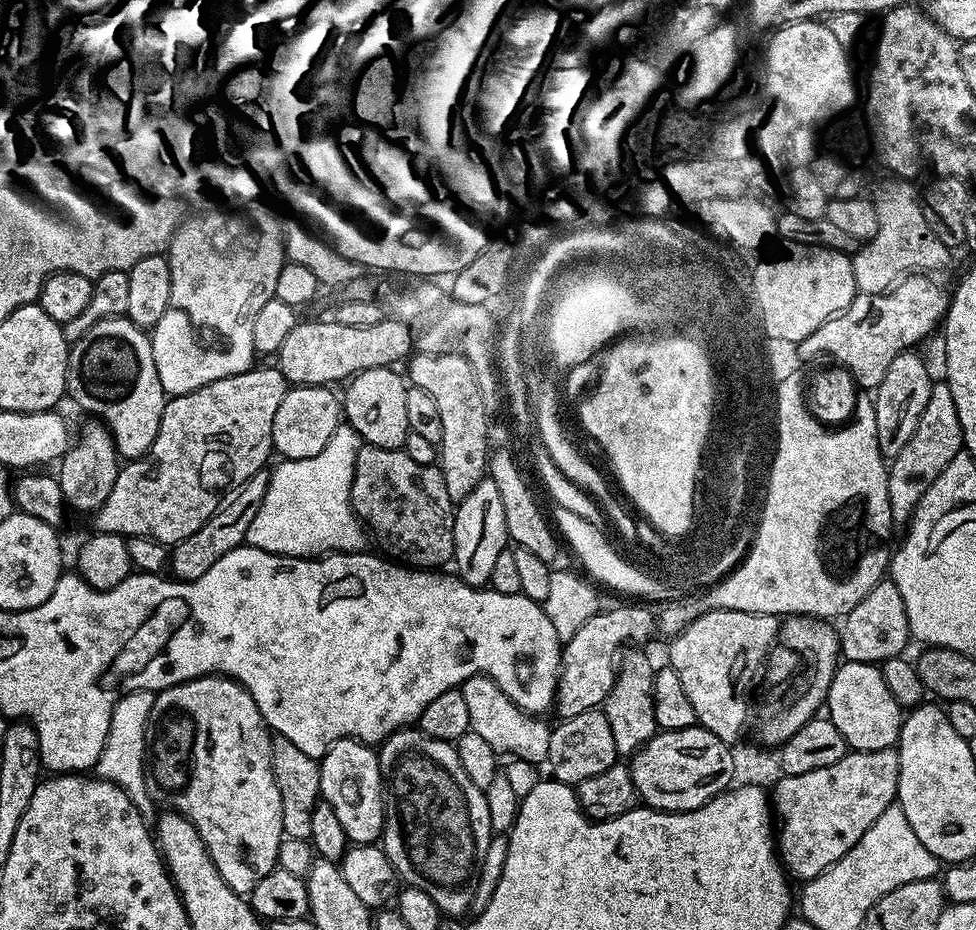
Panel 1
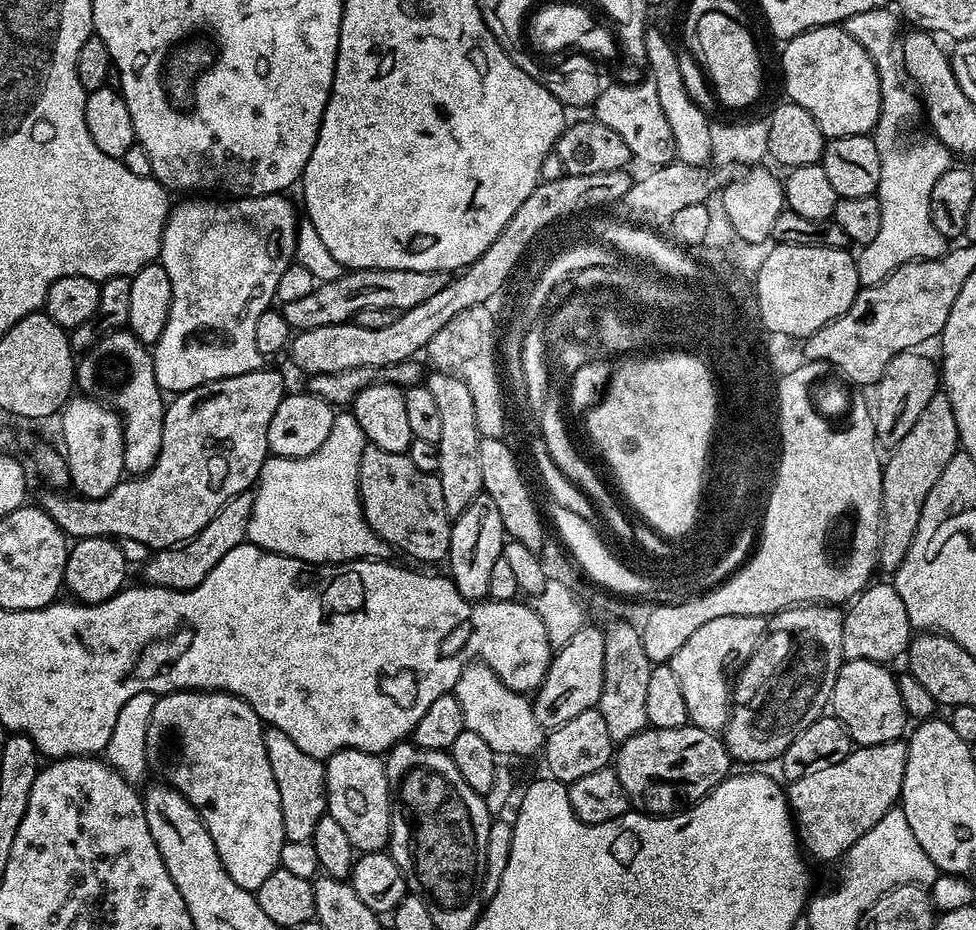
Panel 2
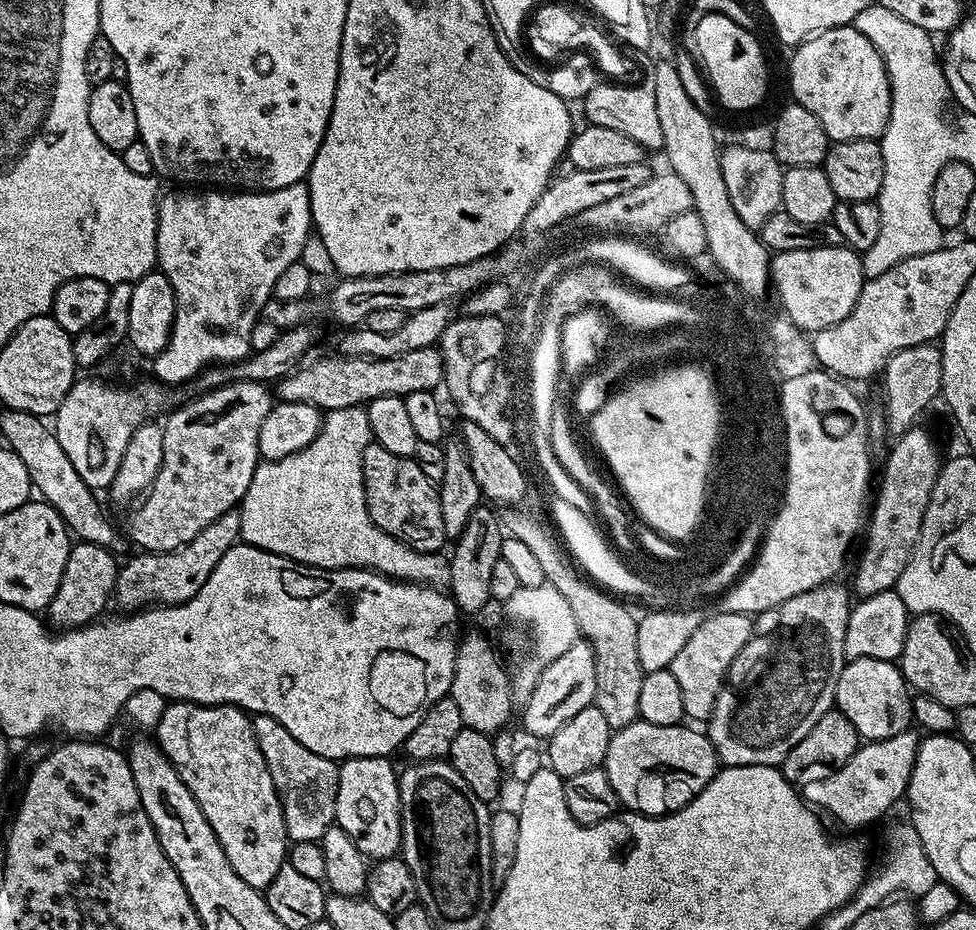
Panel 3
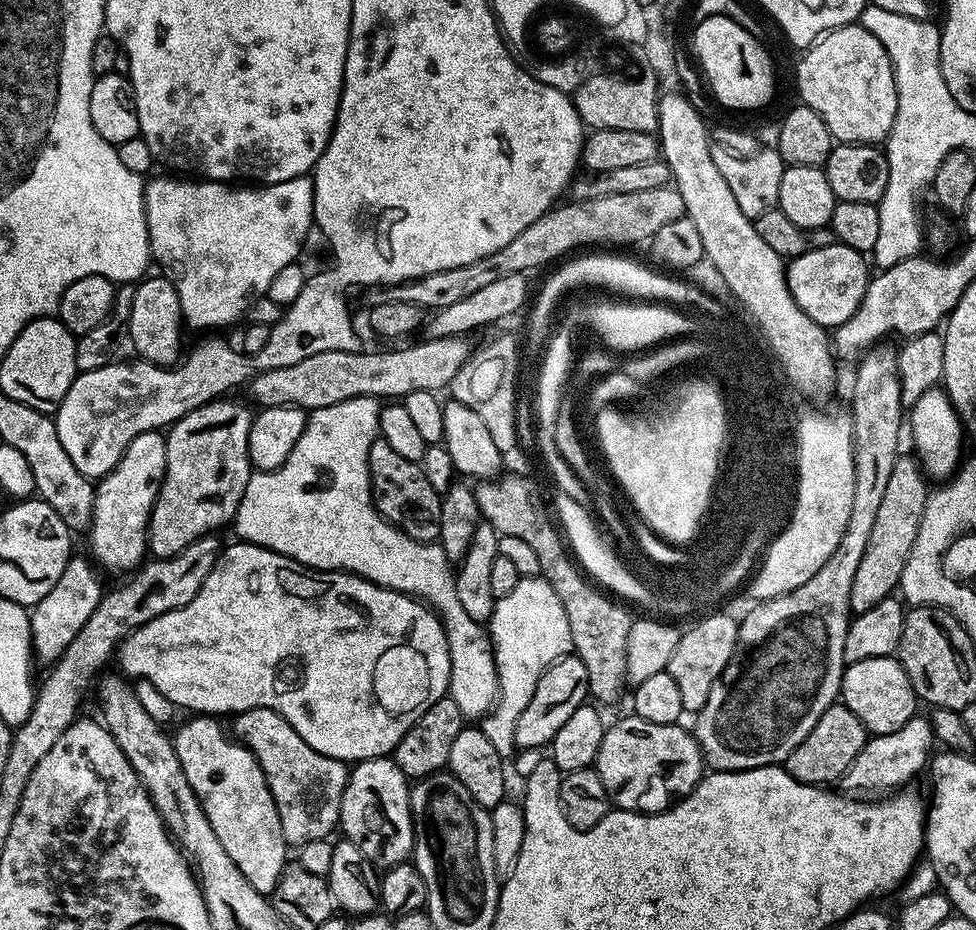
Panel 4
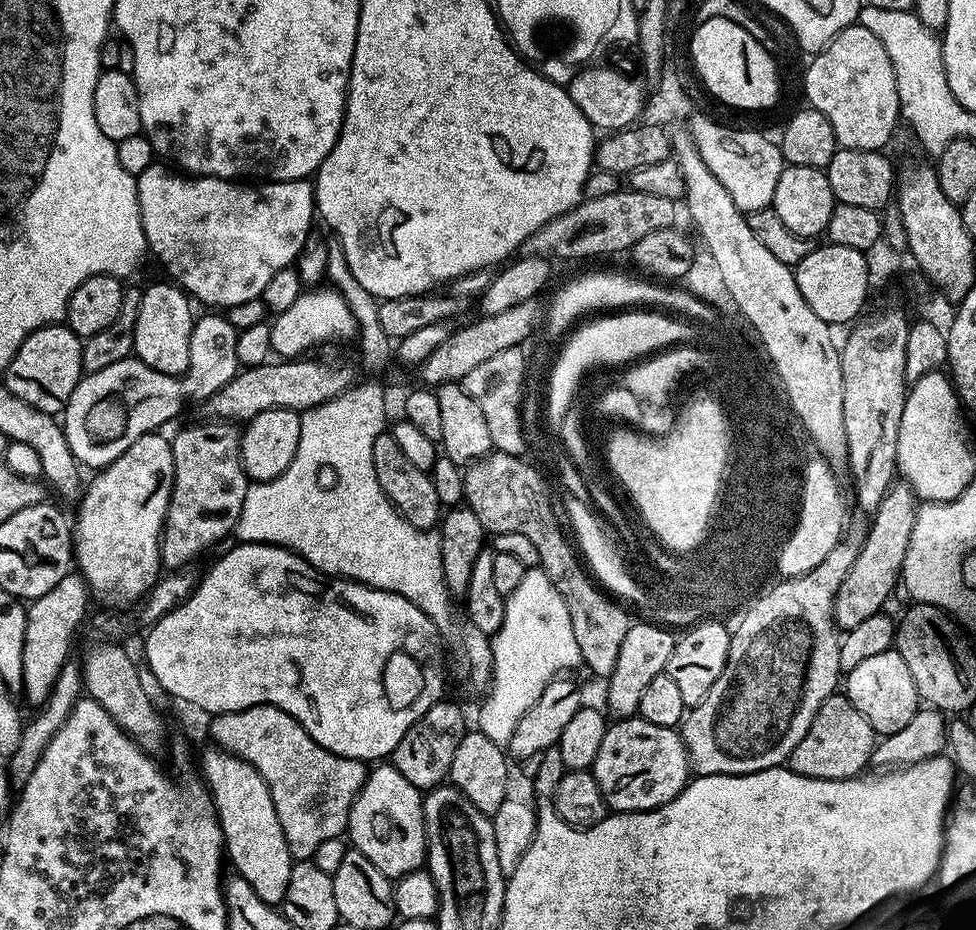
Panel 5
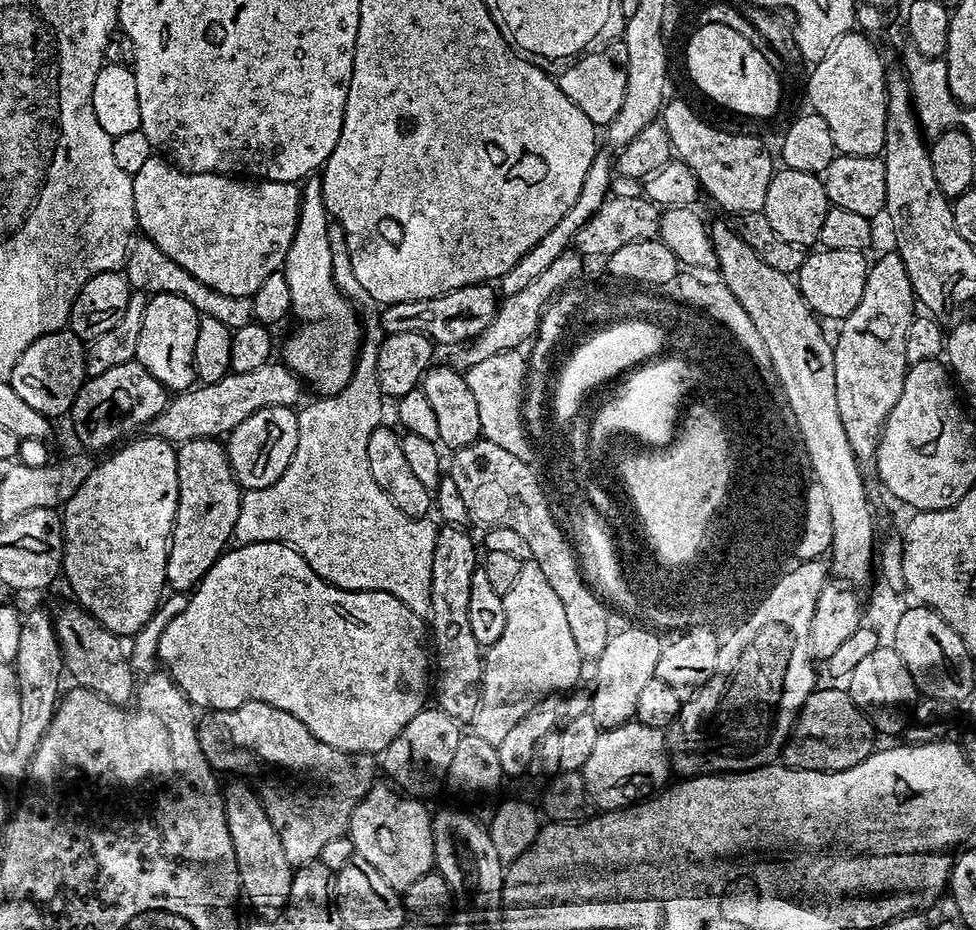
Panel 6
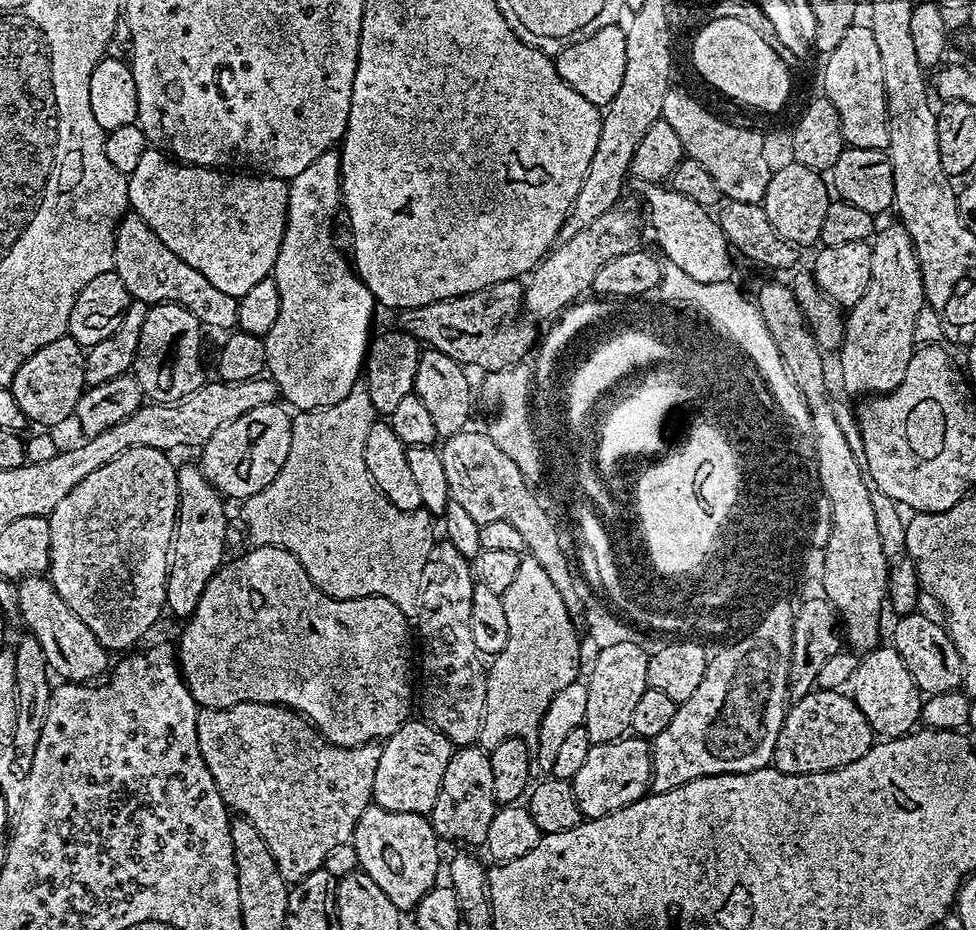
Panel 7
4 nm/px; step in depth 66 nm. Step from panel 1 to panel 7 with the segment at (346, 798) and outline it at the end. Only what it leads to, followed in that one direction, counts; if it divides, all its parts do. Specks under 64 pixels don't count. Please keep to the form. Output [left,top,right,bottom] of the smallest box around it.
[354,806,442,909]

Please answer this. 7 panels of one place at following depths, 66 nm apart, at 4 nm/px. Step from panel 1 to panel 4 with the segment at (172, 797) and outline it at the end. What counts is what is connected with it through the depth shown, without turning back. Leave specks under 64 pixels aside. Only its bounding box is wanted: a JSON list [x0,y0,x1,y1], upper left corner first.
[174,714,290,894]

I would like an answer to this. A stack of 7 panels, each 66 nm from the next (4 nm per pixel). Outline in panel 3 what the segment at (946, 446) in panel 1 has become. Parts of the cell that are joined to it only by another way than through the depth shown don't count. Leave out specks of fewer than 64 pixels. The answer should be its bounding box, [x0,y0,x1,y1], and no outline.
[851,426,942,598]

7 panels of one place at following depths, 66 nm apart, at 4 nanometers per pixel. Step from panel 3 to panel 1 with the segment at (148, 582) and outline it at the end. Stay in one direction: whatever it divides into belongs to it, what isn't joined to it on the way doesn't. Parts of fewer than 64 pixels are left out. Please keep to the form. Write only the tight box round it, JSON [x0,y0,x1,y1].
[170,471,268,581]

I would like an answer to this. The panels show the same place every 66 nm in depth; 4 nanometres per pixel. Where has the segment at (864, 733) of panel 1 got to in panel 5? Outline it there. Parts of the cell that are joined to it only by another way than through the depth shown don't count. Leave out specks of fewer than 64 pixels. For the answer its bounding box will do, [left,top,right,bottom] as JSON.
[846,650,922,737]

